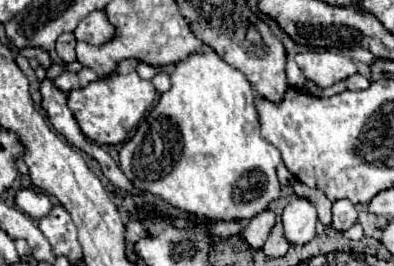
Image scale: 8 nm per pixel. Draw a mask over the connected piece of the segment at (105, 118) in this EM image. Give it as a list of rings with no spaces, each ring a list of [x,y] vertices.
[[[122,61],[114,73],[110,73],[106,79],[98,79],[90,83],[88,87],[80,91],[72,91],[68,95],[68,107],[74,113],[82,133],[98,143],[98,145],[116,145],[130,137],[130,131],[138,127],[146,111],[152,105],[156,97],[156,89],[150,81],[144,81],[138,77],[134,67],[138,61]]]

